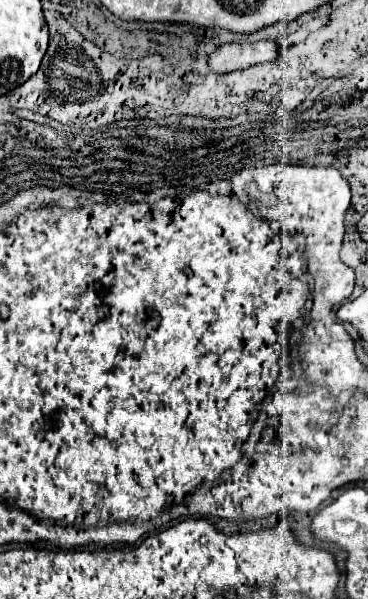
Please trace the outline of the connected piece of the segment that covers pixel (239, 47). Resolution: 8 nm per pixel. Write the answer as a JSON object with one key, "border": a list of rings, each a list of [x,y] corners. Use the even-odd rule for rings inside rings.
{"border":[[[259,40],[259,42],[241,42],[241,44],[223,44],[209,56],[209,66],[215,72],[231,72],[247,68],[259,62],[271,62],[279,56],[277,40]]]}

